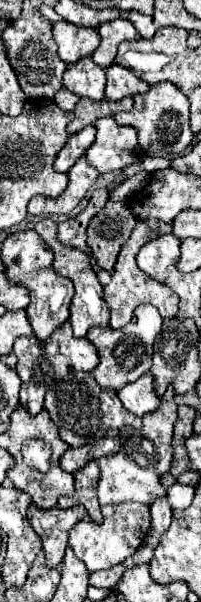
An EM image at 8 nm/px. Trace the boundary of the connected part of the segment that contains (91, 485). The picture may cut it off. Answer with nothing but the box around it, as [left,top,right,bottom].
[58,460,102,524]

